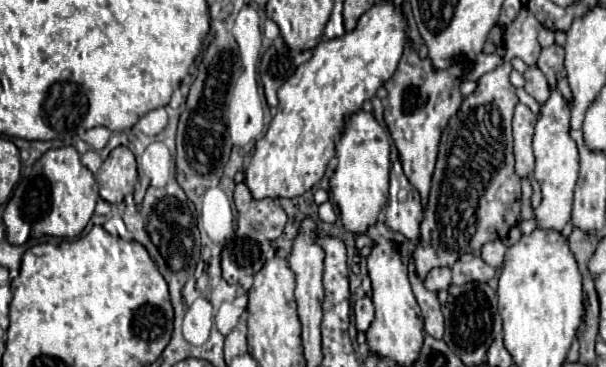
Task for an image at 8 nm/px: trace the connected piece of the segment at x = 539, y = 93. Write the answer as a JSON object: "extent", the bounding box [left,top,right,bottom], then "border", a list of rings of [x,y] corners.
{"extent":[523,66,549,104],"border":[[[529,66],[523,78],[525,78],[525,86],[523,86],[525,92],[529,92],[539,104],[543,104],[549,98],[549,86],[543,72],[537,66]]]}

